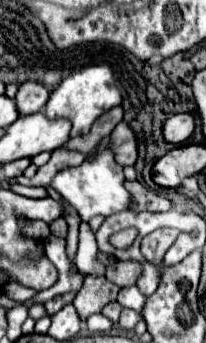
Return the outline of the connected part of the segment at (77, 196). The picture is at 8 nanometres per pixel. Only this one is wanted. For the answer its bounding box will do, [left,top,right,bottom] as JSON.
[52,149,130,221]

